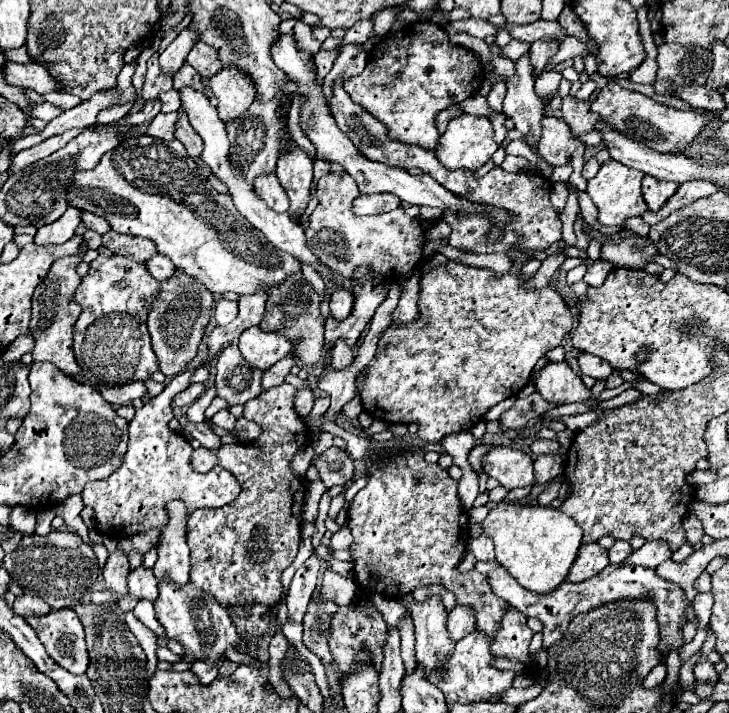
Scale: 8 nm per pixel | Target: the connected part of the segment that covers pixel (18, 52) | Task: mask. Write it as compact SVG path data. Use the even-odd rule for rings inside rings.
M24 46L14 50L2 50L2 52L8 60L13 62L21 64L33 62L30 55L26 52L26 48L24 48Z

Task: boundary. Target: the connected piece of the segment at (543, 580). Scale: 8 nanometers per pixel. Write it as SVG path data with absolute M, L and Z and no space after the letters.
M500 502L494 508L490 508L488 518L482 522L482 528L496 544L498 564L508 568L508 572L520 584L524 584L524 588L528 588L536 594L552 592L566 580L568 570L582 544L582 528L568 514L564 514L552 506L528 506L528 504L520 504L520 502Z

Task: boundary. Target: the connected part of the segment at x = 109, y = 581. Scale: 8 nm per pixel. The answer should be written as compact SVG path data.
M116 548L114 552L108 554L108 560L104 564L104 582L106 582L106 588L110 592L114 592L116 596L128 594L128 586L126 586L128 572L130 572L128 558L126 558L124 550Z

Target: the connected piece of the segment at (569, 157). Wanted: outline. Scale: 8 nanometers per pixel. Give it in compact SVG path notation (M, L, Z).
M542 118L542 138L538 142L540 156L550 166L572 164L573 173L570 181L581 191L586 191L587 180L580 176L584 166L584 144L570 134L568 124L558 118Z

